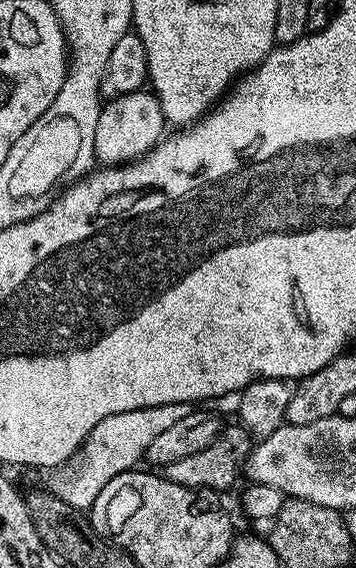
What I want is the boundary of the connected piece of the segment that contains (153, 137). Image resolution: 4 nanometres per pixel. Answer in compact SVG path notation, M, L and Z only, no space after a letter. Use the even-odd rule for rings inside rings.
M147 89L119 94L116 98L107 99L100 107L98 128L94 128L95 161L101 167L123 166L135 162L152 151L165 134L166 123L162 104L158 104L155 94Z

